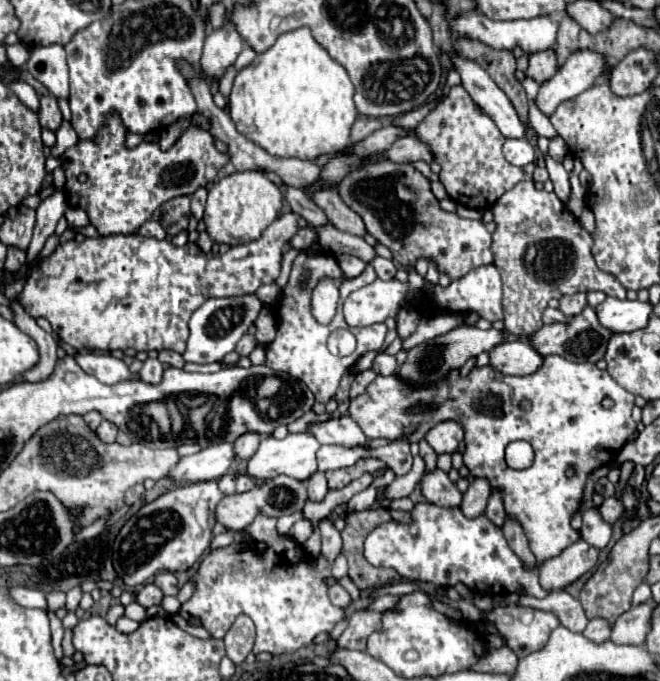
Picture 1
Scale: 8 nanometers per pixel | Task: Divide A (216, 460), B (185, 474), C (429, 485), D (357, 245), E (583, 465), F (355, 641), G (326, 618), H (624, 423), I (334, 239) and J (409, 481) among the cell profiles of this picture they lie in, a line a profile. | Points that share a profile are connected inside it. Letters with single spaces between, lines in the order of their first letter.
A B
C
D I
E H
F
G
J

